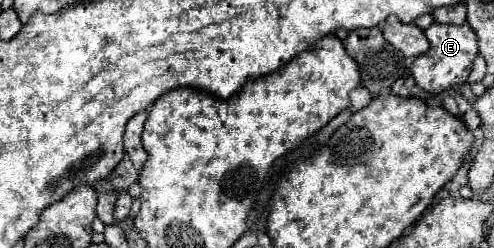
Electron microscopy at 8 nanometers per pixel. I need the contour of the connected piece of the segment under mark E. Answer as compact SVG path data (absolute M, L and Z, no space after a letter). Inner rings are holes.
M432 23L432 27L426 29L426 37L430 41L430 51L424 55L418 55L412 63L412 77L418 87L422 87L428 93L440 93L454 85L466 83L472 61L478 55L478 39L470 25L440 25Z

